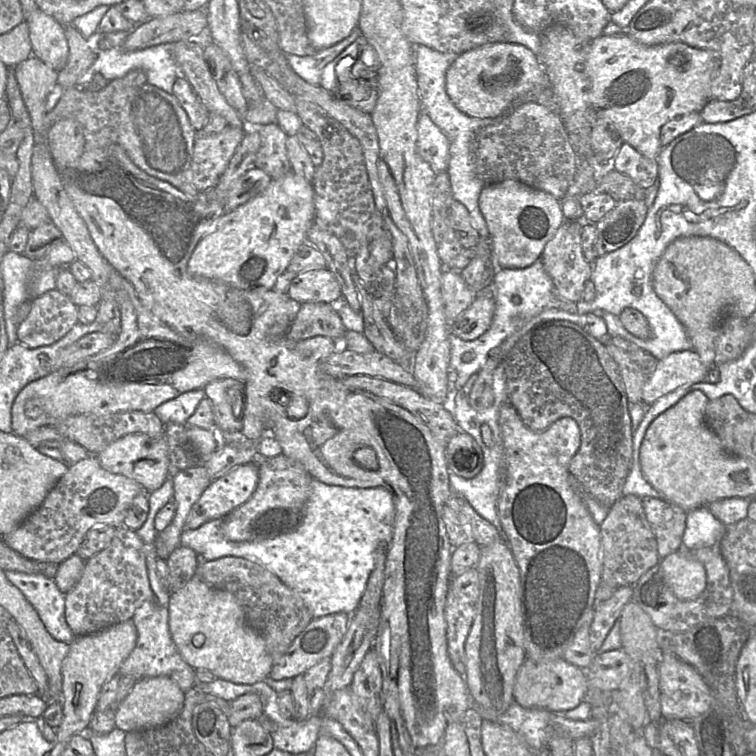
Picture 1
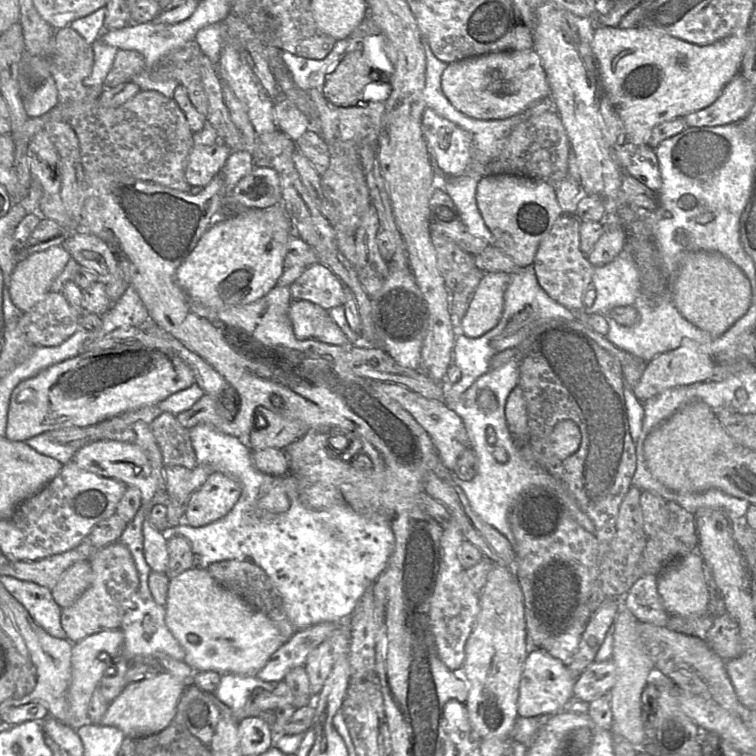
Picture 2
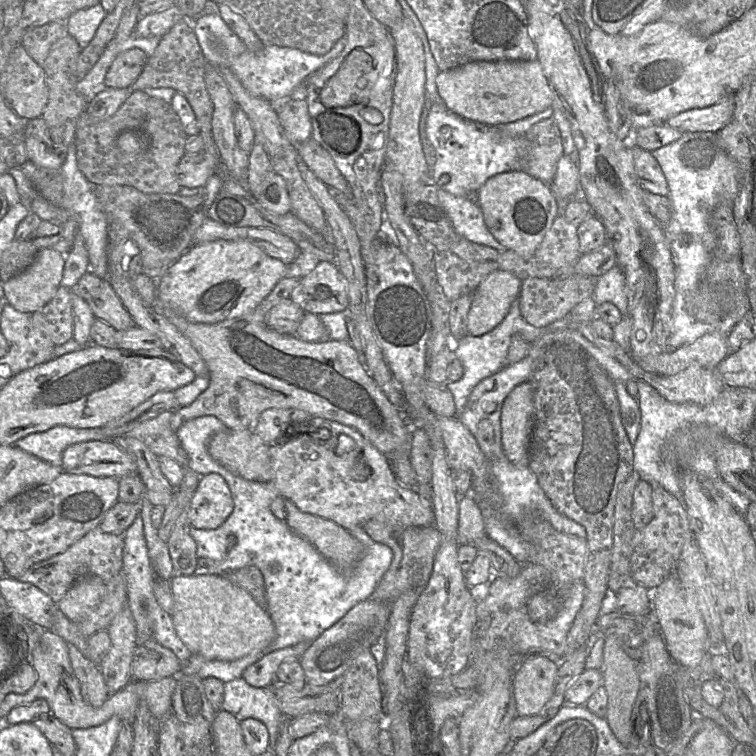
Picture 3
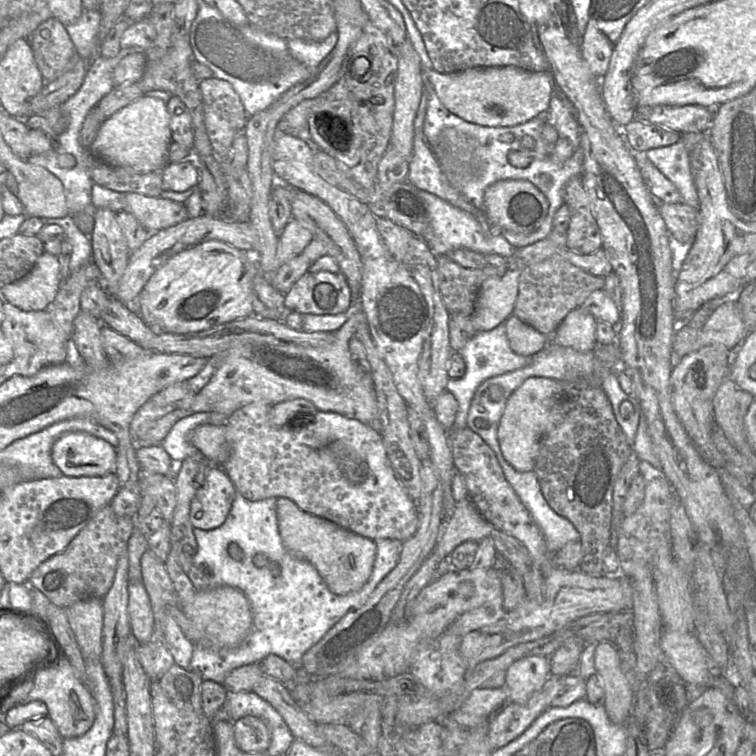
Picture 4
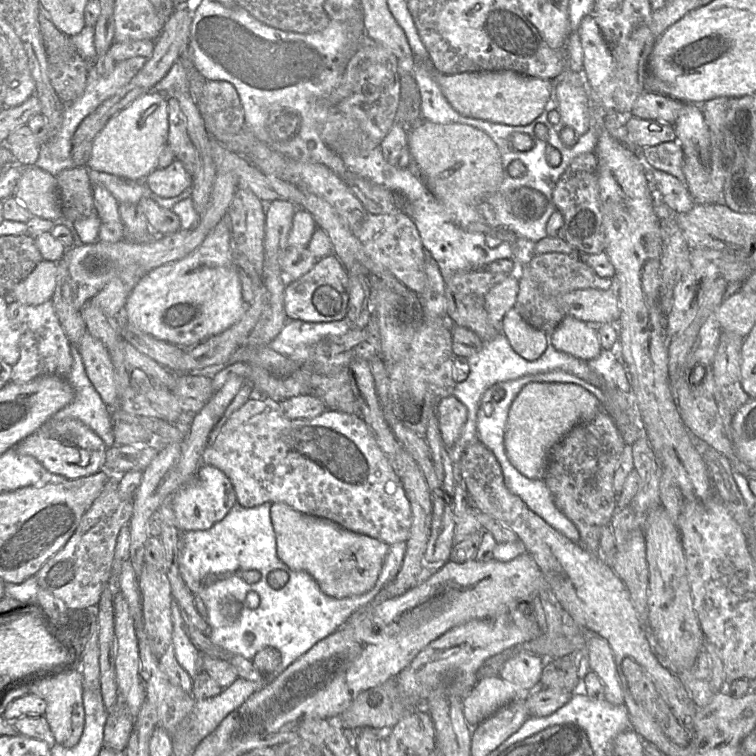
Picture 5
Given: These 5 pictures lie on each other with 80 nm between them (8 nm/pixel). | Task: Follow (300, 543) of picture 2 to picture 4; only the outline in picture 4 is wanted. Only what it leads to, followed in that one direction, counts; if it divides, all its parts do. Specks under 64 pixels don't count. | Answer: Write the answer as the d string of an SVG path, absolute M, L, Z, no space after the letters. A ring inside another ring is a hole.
M198 412L178 420L160 446L169 454L173 462L180 463L185 458L200 452L189 441L189 433L196 427L210 424L210 413ZM237 492L228 517L221 526L212 530L193 528L197 552L187 576L196 591L210 590L220 586L234 587L246 595L252 612L251 630L239 645L225 648L213 644L195 644L190 669L197 672L203 681L213 680L223 685L227 675L234 669L260 663L270 654L281 656L293 665L300 665L303 655L345 614L363 605L399 562L403 541L375 539L376 557L368 581L357 591L346 595L334 594L311 563L293 555L284 546L278 528L276 500L275 497L269 497L250 501Z

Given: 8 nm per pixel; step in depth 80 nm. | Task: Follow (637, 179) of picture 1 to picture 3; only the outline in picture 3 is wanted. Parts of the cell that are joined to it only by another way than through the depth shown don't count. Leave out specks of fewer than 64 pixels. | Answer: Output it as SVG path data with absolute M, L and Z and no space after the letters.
M636 145L629 148L629 151L643 189L661 196L668 196L667 180L652 153Z

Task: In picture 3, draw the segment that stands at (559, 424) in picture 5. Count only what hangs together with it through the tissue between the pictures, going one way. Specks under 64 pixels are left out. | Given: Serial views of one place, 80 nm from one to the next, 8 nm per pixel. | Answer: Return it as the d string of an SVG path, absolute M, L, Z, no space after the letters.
M521 383L506 397L501 415L502 449L506 458L515 466L529 466L534 414L533 384Z

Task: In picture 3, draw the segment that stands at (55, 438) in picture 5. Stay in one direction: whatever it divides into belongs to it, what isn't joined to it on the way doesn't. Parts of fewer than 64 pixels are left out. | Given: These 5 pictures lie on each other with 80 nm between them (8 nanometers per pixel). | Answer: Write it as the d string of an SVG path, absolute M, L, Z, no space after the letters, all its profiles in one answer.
M92 440L68 446L62 454L61 469L70 474L112 477L118 480L136 473L136 463L132 455L115 441Z

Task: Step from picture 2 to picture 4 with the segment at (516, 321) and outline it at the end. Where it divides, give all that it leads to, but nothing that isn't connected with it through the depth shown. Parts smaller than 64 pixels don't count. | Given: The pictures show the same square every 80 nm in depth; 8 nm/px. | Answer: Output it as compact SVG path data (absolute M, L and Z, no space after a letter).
M505 323L499 324L498 327L490 331L476 333L458 353L465 361L466 373L462 378L450 379L446 385L446 389L453 394L458 402L453 428L463 429L467 427L468 411L478 387L491 377L499 376L528 365L533 356L518 355L510 348Z

